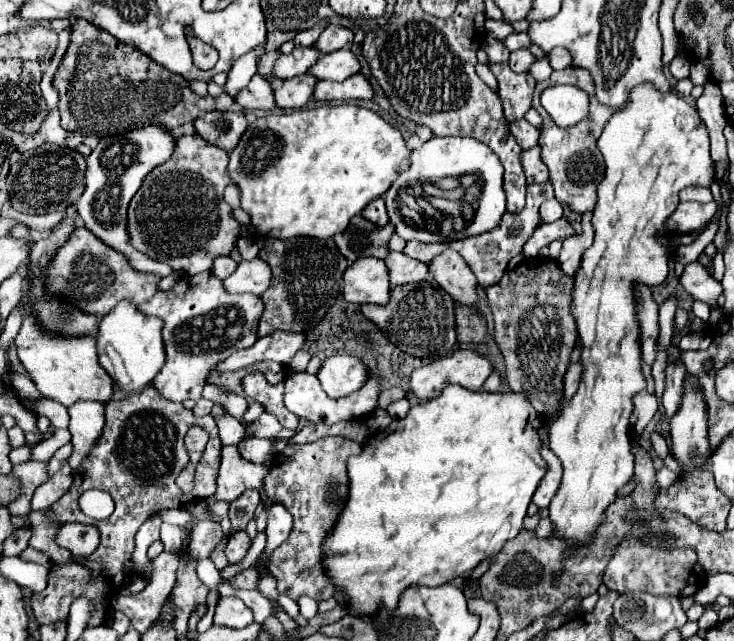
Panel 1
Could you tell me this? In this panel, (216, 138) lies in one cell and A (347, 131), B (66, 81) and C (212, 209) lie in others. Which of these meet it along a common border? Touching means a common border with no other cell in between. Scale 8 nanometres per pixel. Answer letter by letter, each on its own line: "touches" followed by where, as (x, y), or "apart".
A: touches (239, 139)
B: touches (212, 111)
C: touches (212, 143)

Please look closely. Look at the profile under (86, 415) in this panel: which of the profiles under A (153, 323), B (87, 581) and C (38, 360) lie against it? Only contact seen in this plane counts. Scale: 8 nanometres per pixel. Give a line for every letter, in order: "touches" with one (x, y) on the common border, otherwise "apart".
A: apart
B: touches (96, 439)
C: touches (86, 400)

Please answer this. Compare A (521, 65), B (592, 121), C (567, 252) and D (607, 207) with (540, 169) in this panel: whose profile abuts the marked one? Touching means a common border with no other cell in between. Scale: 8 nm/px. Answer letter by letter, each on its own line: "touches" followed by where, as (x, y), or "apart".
A: apart
B: touches (543, 162)
C: apart
D: apart

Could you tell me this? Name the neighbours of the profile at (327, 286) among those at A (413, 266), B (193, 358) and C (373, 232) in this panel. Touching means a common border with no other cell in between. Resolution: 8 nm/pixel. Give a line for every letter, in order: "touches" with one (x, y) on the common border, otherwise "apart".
A: apart
B: touches (261, 314)
C: touches (339, 250)

